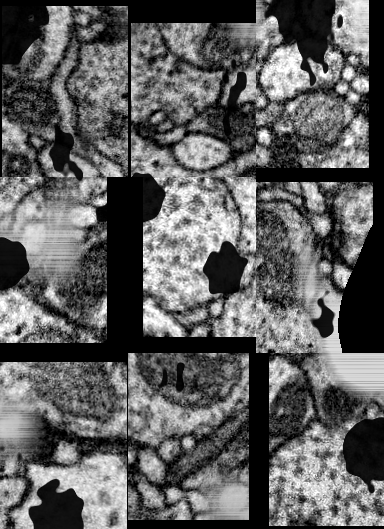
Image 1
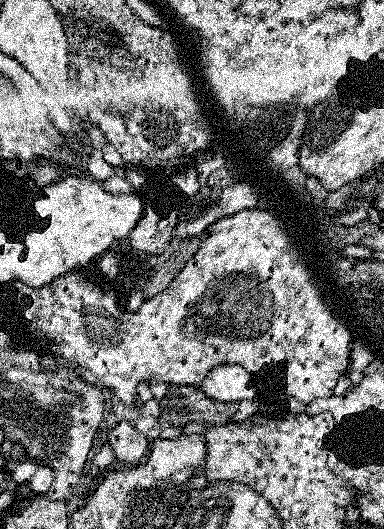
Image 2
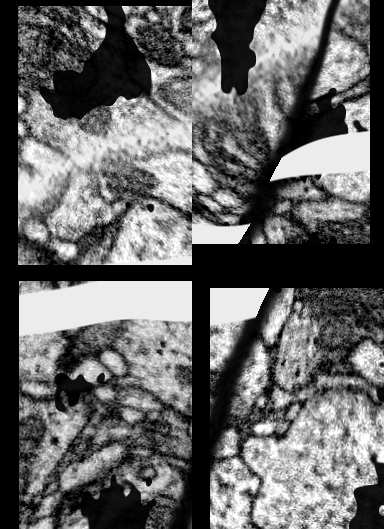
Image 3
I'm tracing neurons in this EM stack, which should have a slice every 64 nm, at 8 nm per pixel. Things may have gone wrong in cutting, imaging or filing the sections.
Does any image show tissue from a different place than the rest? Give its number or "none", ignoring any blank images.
none

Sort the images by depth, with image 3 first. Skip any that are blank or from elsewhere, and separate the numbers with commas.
3, 2, 1

